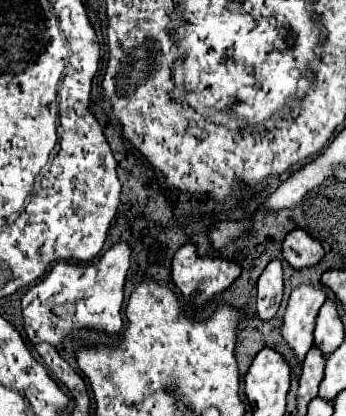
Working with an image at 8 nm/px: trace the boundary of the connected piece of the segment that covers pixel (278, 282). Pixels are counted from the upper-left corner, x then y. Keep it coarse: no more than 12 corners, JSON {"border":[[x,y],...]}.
{"border":[[281,258],[259,276],[257,310],[271,320],[283,298]]}

